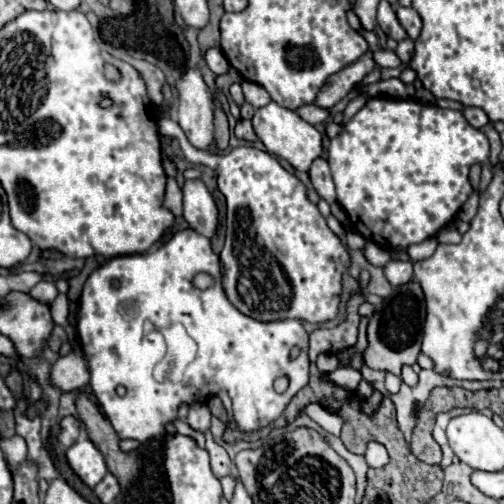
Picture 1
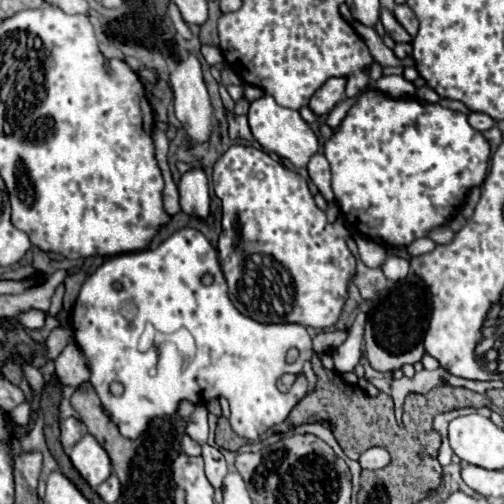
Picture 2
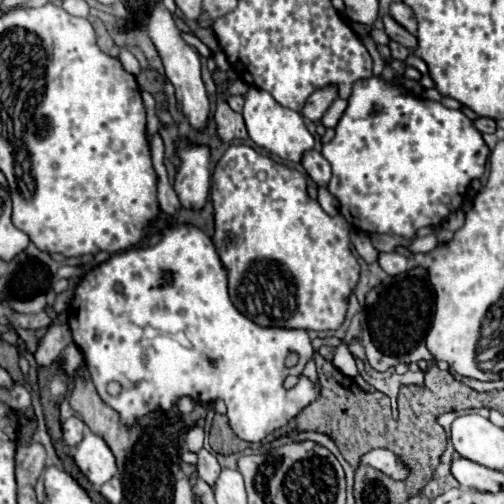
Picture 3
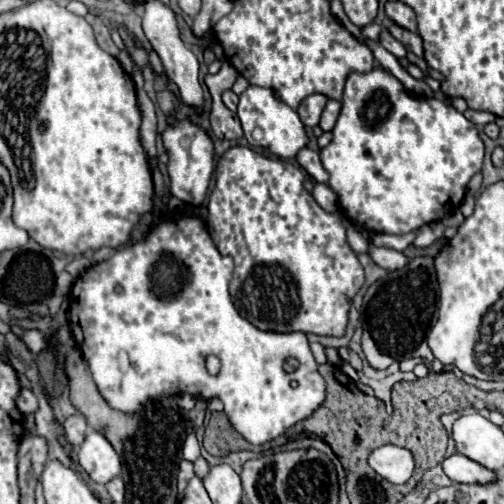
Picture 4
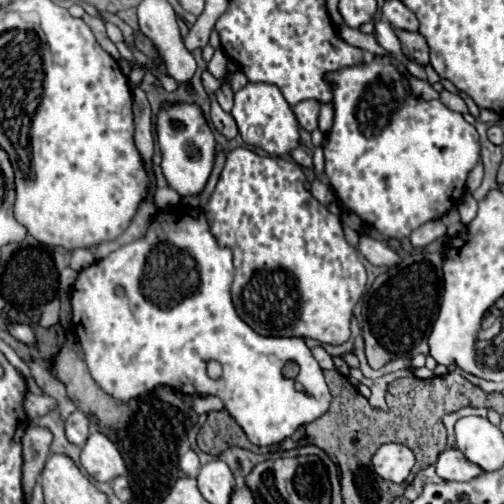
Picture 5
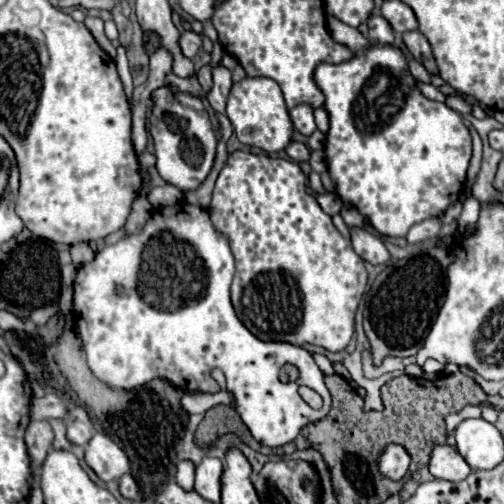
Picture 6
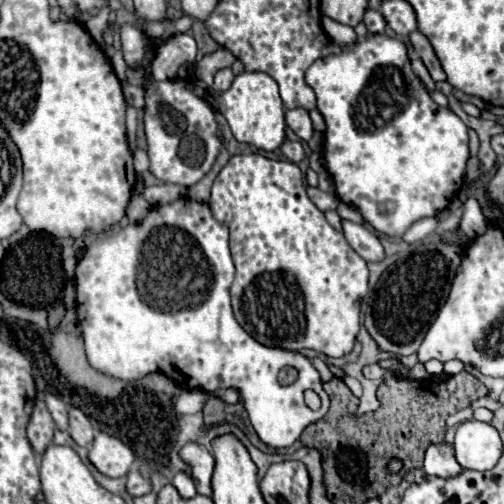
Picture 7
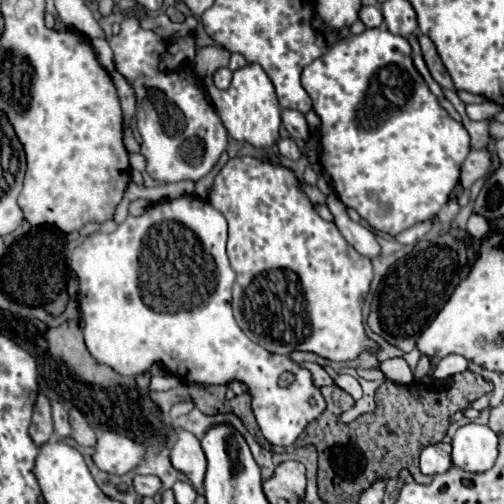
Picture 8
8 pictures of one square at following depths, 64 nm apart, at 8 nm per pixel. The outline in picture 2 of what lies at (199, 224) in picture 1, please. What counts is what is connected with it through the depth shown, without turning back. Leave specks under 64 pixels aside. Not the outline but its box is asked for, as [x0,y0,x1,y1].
[178,166,210,218]

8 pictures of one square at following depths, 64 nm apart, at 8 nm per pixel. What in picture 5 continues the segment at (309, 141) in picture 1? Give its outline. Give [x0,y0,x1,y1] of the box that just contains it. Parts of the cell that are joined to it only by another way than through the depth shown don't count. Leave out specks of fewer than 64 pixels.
[230,82,300,156]

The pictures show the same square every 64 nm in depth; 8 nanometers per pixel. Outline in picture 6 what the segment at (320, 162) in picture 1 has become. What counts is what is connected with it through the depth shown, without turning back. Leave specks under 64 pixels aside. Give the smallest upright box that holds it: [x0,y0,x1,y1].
[286,142,310,162]

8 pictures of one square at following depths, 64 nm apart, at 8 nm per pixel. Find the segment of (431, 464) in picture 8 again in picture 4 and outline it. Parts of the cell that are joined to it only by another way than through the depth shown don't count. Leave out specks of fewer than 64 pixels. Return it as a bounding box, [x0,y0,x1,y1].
[442,452,496,484]

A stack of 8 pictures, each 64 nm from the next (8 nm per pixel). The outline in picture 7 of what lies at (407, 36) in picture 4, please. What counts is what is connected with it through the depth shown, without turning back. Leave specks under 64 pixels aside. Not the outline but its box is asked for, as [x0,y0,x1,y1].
[410,30,446,82]

